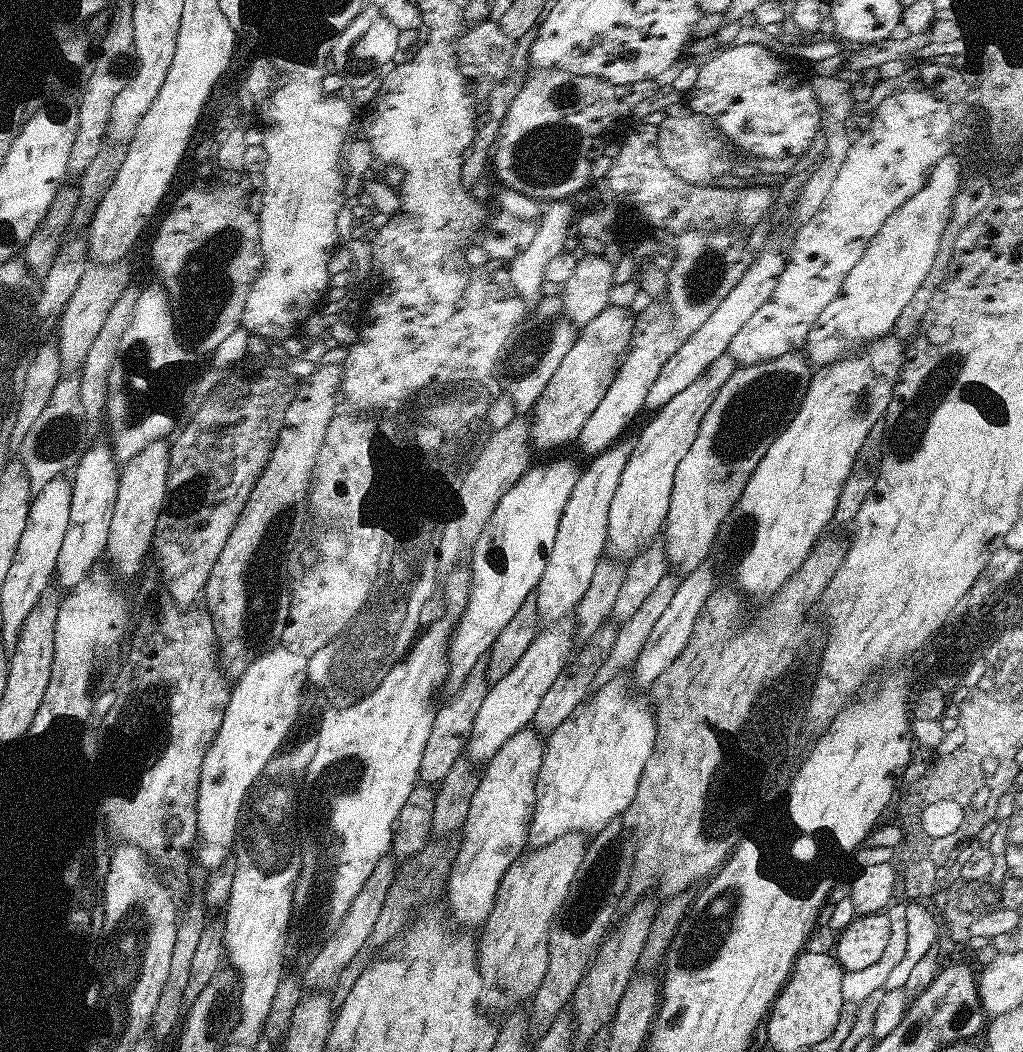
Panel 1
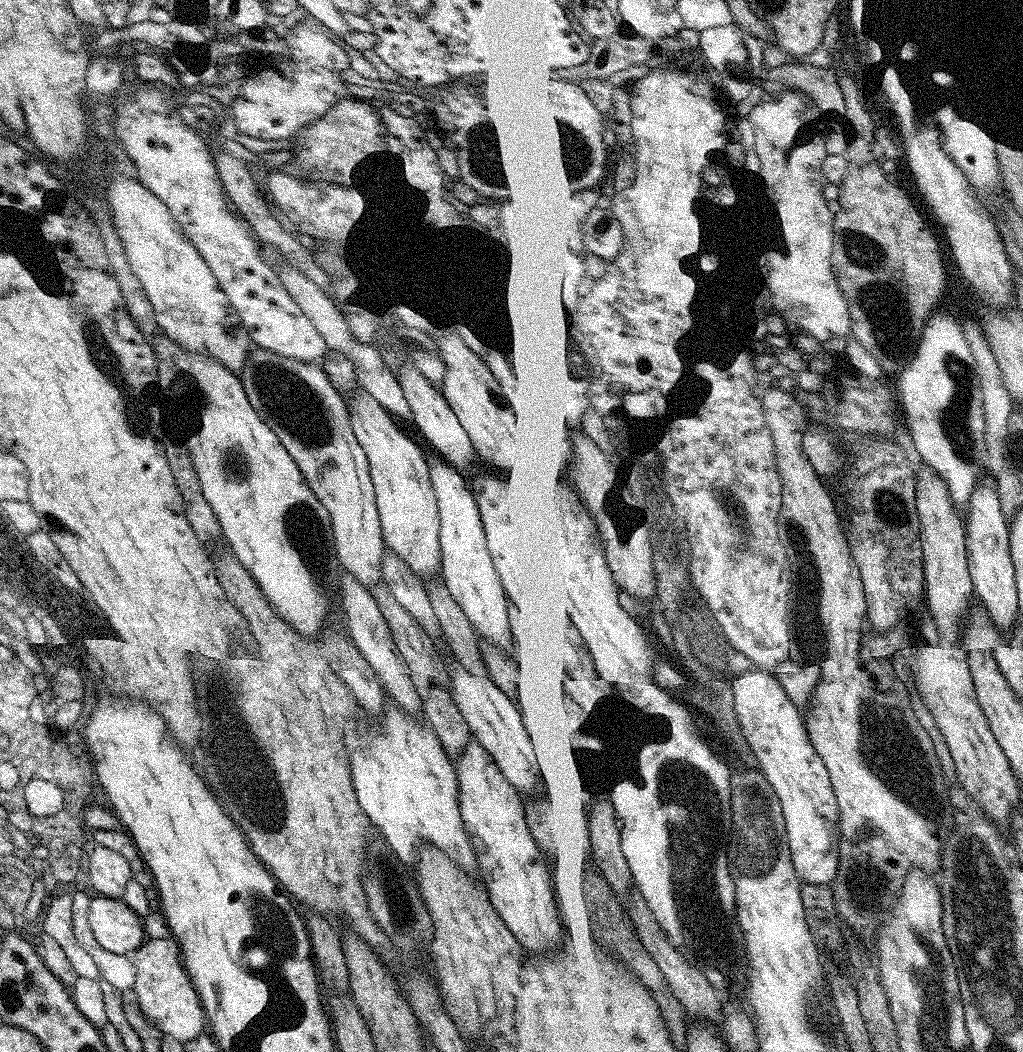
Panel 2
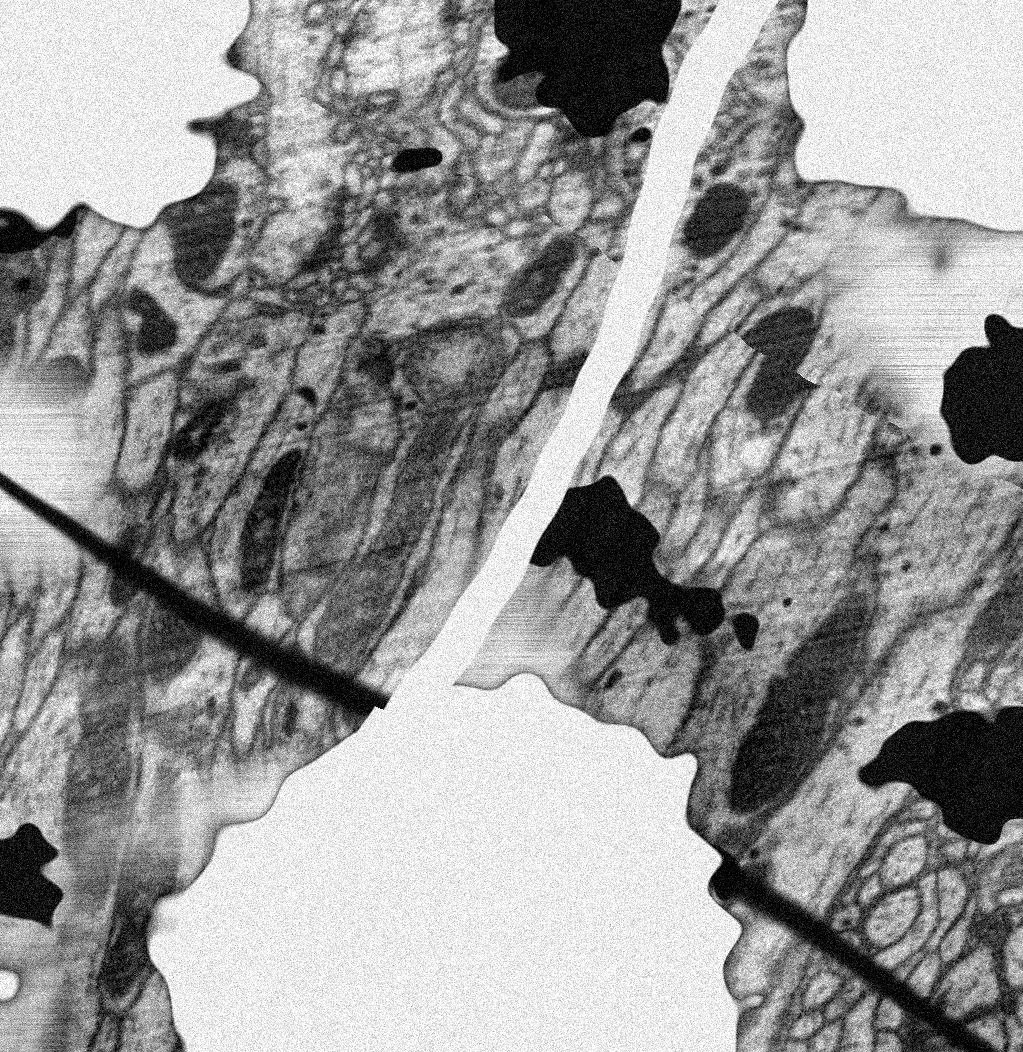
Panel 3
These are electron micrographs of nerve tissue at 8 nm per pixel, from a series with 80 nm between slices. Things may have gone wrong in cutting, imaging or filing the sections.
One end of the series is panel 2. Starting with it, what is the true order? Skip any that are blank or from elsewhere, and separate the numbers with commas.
2, 1, 3

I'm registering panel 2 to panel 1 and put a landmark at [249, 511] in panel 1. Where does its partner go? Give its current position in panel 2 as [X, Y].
[828, 517]

